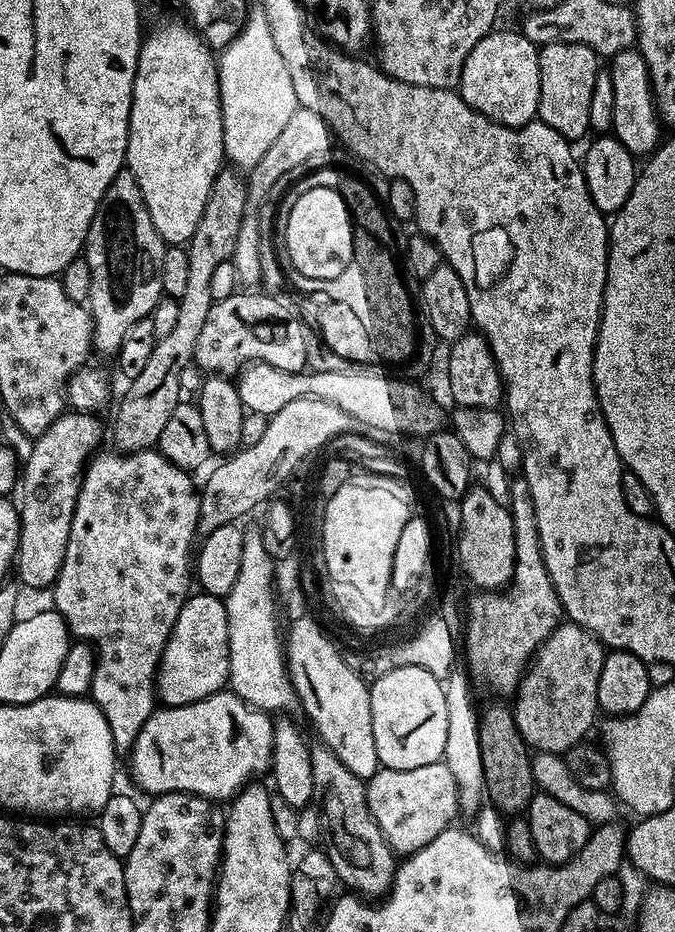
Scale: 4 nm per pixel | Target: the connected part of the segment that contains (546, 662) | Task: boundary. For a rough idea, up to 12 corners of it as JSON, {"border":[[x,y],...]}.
{"border":[[561,622],[514,693],[529,749],[563,754],[598,717],[600,641]]}

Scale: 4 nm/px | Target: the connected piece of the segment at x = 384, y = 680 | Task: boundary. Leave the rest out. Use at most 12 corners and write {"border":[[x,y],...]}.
{"border":[[402,666],[369,687],[379,765],[439,763],[443,683]]}

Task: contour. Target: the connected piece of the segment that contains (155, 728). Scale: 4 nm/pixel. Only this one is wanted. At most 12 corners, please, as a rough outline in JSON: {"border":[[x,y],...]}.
{"border":[[230,690],[157,707],[130,753],[153,797],[231,801],[273,723]]}

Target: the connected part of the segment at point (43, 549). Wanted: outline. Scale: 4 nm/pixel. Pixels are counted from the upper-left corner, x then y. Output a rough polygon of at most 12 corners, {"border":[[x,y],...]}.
{"border":[[90,412],[34,440],[18,481],[15,575],[51,589],[84,469],[101,447]]}

